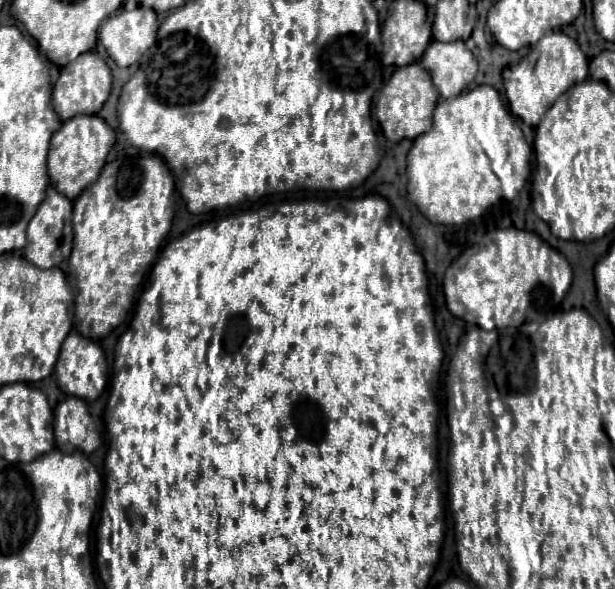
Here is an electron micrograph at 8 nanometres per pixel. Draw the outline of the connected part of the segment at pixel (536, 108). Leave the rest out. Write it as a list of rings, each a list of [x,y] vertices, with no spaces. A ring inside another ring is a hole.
[[[561,31],[549,33],[539,43],[531,47],[531,53],[523,57],[517,65],[503,69],[503,85],[505,95],[511,107],[511,113],[519,117],[523,123],[535,127],[545,111],[555,103],[555,99],[567,91],[571,85],[587,79],[587,57],[579,49],[577,41],[567,37]]]

